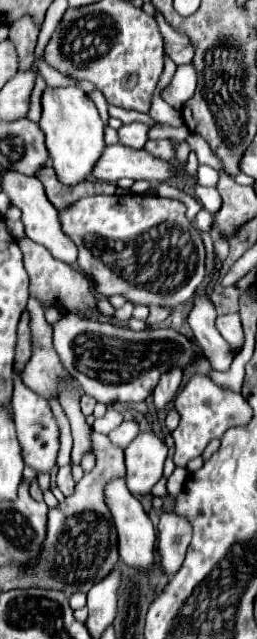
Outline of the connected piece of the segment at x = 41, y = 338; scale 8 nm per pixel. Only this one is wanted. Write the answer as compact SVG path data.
M33 297L27 303L27 313L29 313L29 329L31 329L31 345L33 345L33 355L29 359L29 363L25 365L23 373L21 373L21 381L33 389L35 393L39 393L41 397L55 397L53 393L53 373L65 373L65 377L73 379L59 361L59 355L53 347L51 335L53 329L51 325L45 321L43 309L41 305L37 305L37 301L33 301Z

